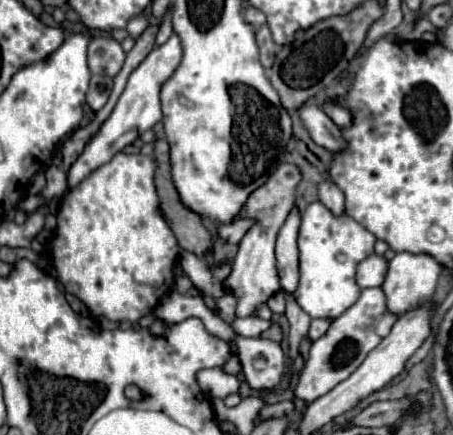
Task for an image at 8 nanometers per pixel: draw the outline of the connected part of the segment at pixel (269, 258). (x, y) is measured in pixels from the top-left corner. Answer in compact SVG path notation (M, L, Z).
M280 164L276 172L268 178L268 182L258 188L246 202L248 218L252 220L250 230L240 242L240 250L234 258L234 268L228 278L228 286L232 288L232 294L238 296L238 308L236 316L252 316L256 314L256 308L268 298L280 290L280 280L278 280L278 270L276 270L276 258L274 258L274 242L280 226L284 224L286 216L290 214L294 200L296 200L296 186L300 182L302 174L296 164Z

